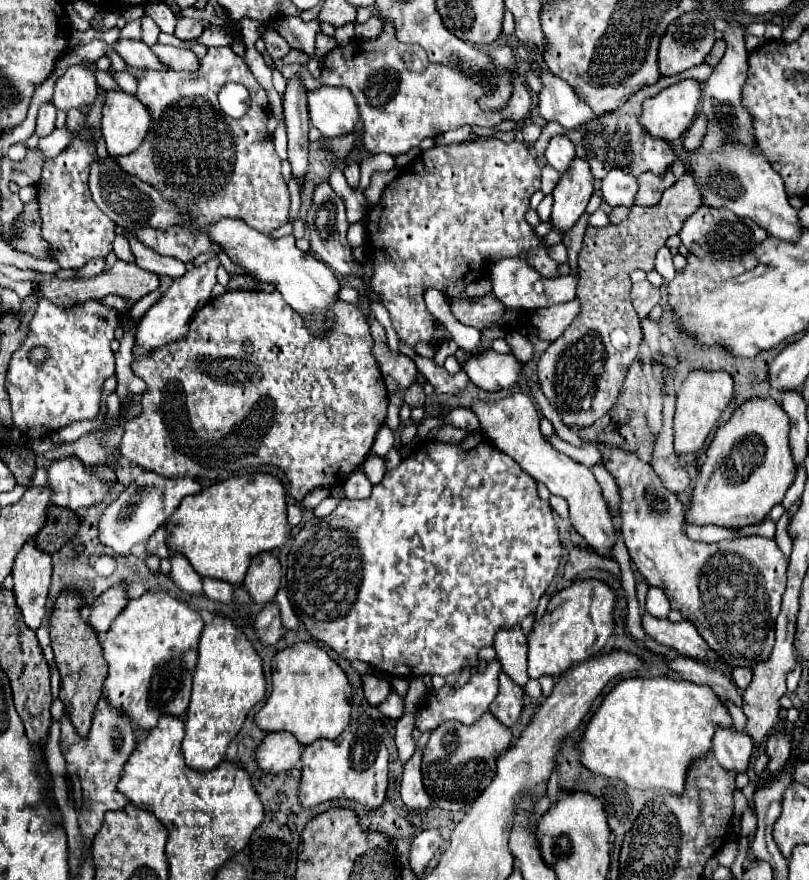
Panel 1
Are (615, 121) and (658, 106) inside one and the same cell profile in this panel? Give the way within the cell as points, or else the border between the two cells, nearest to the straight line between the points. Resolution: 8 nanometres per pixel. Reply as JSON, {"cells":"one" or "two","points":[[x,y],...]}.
{"cells":"two","points":[[668,143],[662,140],[662,138],[652,136],[642,126],[640,118],[643,103],[648,98],[656,96],[664,88],[677,84]]}

